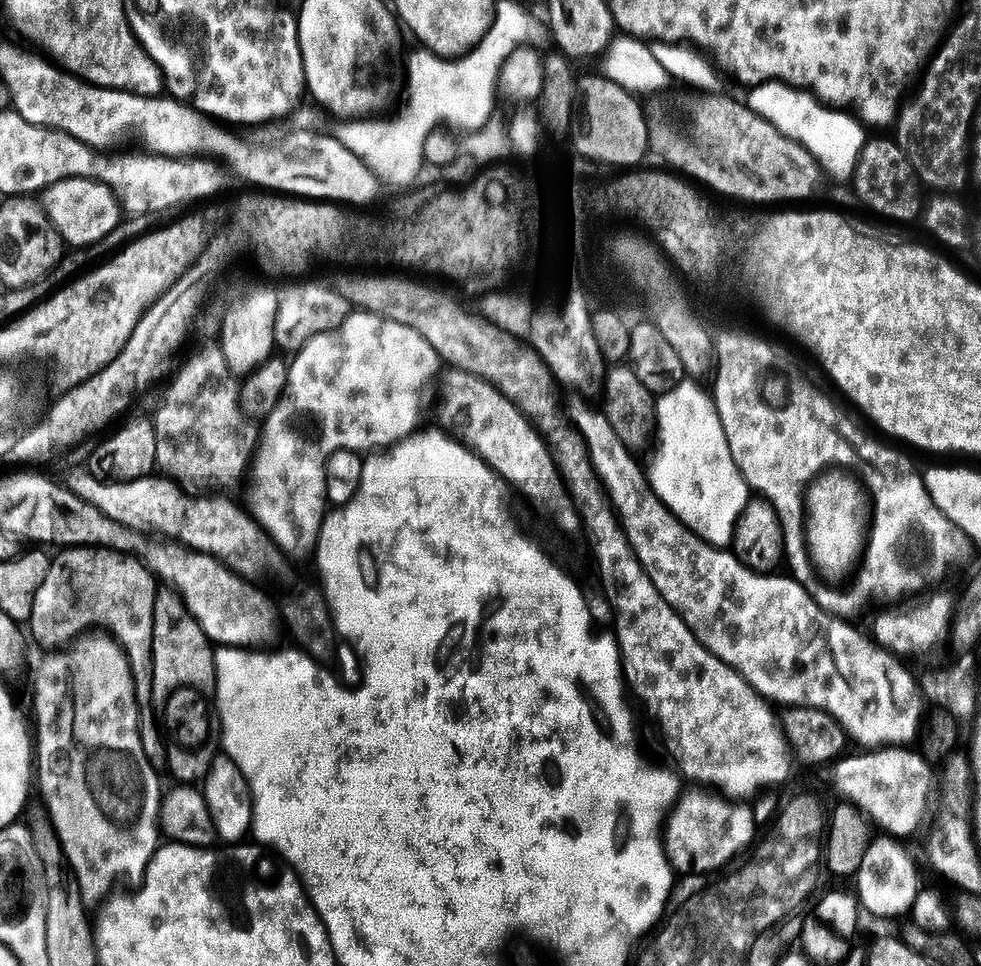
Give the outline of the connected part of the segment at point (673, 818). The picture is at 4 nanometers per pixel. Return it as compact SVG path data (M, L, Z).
M696 788L681 791L677 796L662 829L664 852L677 873L709 874L730 863L751 842L752 835L758 831L751 807L732 800L723 800L712 792L699 792Z

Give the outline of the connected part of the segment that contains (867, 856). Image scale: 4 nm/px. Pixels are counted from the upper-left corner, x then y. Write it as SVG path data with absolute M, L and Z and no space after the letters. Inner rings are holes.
M887 834L873 835L857 866L854 893L859 907L872 916L900 916L911 913L914 898L920 893L922 881L916 874L912 856L903 848L901 841Z

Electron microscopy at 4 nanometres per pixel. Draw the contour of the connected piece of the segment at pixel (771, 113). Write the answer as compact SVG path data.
M767 80L764 84L755 85L746 96L746 102L762 118L769 120L782 134L796 140L804 149L820 163L821 169L838 180L853 175L856 163L864 149L866 124L859 115L851 116L851 111L825 102L820 96L797 87L783 80Z

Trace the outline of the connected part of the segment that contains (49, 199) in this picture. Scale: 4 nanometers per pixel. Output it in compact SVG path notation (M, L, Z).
M66 178L49 184L42 192L44 211L56 227L56 233L65 245L80 248L83 244L94 244L108 236L122 217L122 209L116 202L116 195L102 182L86 178Z

